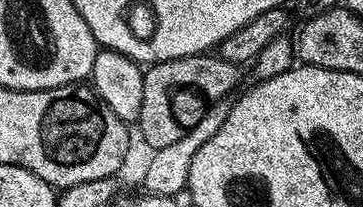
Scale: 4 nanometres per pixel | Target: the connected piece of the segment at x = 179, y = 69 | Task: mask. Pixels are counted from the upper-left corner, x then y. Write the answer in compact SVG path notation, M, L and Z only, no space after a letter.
M207 53L159 61L156 65L146 66L143 74L145 92L141 103L141 115L137 122L140 135L151 144L152 150L169 147L169 143L177 143L177 139L181 139L185 129L184 126L179 126L179 121L171 110L171 92L174 89L196 89L201 96L207 97L208 102L222 101L240 88L239 73L241 73L240 66L229 63L218 55Z

